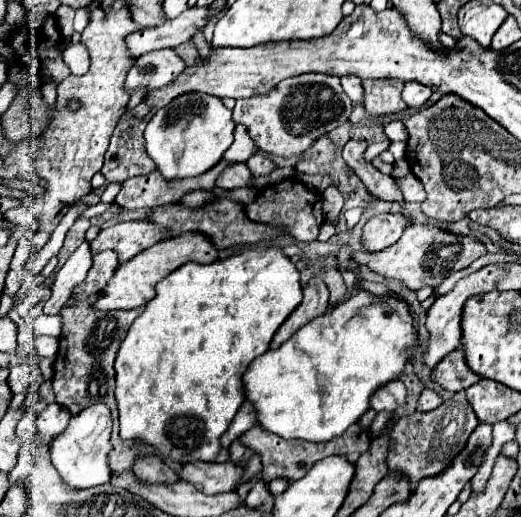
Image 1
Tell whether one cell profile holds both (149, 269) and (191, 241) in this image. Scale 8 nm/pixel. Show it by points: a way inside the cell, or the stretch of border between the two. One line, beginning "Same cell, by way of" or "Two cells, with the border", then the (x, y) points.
Same cell, by way of (169, 253)

